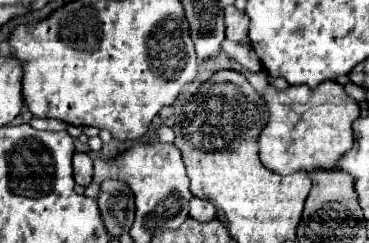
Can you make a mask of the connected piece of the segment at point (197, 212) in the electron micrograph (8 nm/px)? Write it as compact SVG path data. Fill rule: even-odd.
M193 197L189 203L189 213L195 219L213 219L215 217L215 207L209 201L203 201L199 197Z

